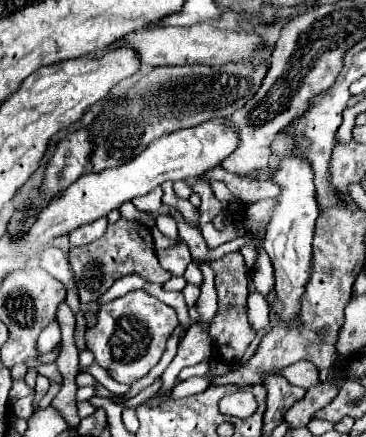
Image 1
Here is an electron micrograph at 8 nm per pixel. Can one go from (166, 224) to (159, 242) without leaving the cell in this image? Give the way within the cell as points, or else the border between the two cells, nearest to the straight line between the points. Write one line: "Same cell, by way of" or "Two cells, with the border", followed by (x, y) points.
Two cells, with the border (155, 226), (159, 229), (160, 232), (162, 232), (164, 235), (172, 239), (180, 238)

